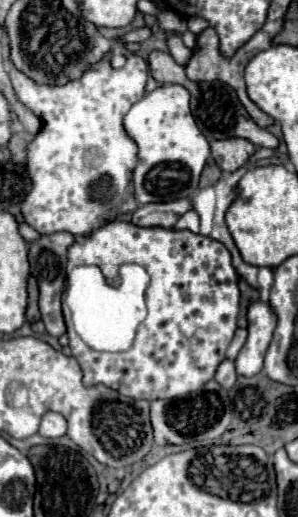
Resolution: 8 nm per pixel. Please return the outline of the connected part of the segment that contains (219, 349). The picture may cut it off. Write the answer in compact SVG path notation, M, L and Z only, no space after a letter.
M108 221L106 225L94 229L90 235L76 239L68 249L68 269L76 265L98 265L106 279L114 281L114 273L124 263L138 263L150 275L148 285L148 317L138 327L134 345L122 353L106 353L90 349L74 329L68 329L70 349L76 361L84 371L84 385L106 385L120 395L132 399L176 399L184 397L192 391L198 391L208 383L216 367L226 359L226 349L236 331L236 317L240 307L240 289L238 289L238 273L232 267L230 251L216 239L196 235L192 231L164 229L164 227L138 227L126 221Z

